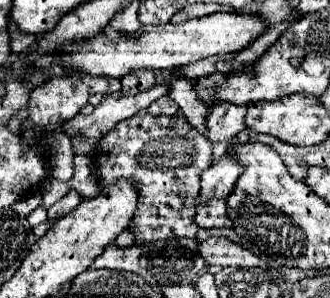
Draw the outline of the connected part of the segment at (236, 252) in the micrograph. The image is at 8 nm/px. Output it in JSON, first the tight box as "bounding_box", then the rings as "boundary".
{"bounding_box":[199,237,269,269],"boundary":[[[207,237],[199,247],[199,253],[205,257],[207,265],[221,265],[221,267],[261,267],[269,269],[265,261],[255,255],[251,249],[229,241],[227,237]]]}

